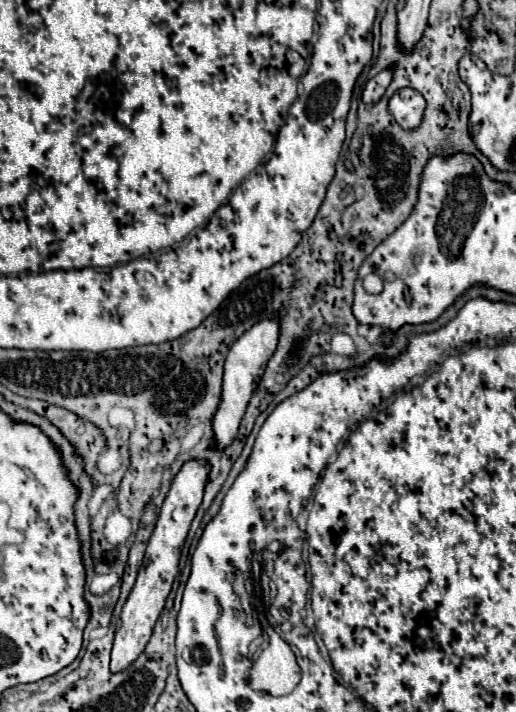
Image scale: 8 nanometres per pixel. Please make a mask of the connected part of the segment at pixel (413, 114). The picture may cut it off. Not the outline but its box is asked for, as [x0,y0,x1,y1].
[388,88,424,130]

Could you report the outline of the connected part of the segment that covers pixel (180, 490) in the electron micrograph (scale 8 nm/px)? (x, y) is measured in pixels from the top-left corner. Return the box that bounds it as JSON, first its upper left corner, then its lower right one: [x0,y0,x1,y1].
[110,460,210,672]

